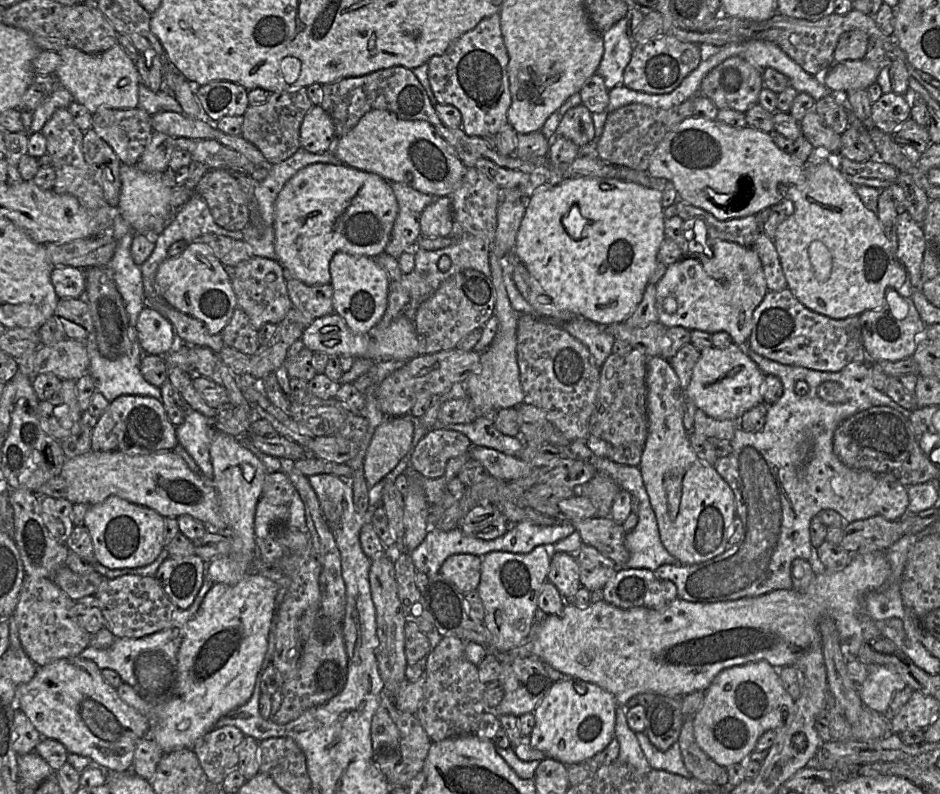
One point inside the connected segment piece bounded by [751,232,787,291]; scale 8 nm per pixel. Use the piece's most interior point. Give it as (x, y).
(763, 246)

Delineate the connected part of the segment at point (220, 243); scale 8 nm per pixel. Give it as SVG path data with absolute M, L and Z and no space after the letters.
M208 233L202 235L196 241L207 244L214 255L226 266L236 267L241 261L253 256L249 245L243 240Z

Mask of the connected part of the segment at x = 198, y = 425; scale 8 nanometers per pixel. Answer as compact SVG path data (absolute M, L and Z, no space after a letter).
M189 405L186 408L184 422L176 426L178 444L192 457L200 469L200 474L212 482L210 445L216 431L211 419L193 410Z

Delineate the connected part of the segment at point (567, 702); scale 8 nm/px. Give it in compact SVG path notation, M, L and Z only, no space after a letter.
M580 679L558 680L532 712L535 725L530 746L565 766L593 757L615 735L616 698L600 686Z

